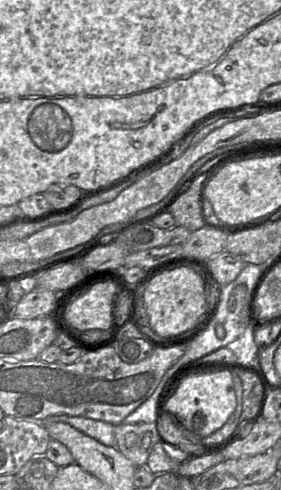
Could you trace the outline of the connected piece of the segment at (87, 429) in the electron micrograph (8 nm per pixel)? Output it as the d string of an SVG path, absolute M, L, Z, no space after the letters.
M53 415L40 423L45 427L54 422L66 423L85 435L97 440L108 447L116 447L115 426L104 421L88 419L78 416Z

